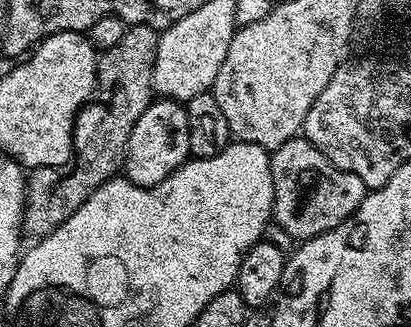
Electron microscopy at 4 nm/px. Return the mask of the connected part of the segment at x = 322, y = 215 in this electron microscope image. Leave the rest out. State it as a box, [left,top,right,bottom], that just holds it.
[270,140,366,242]

